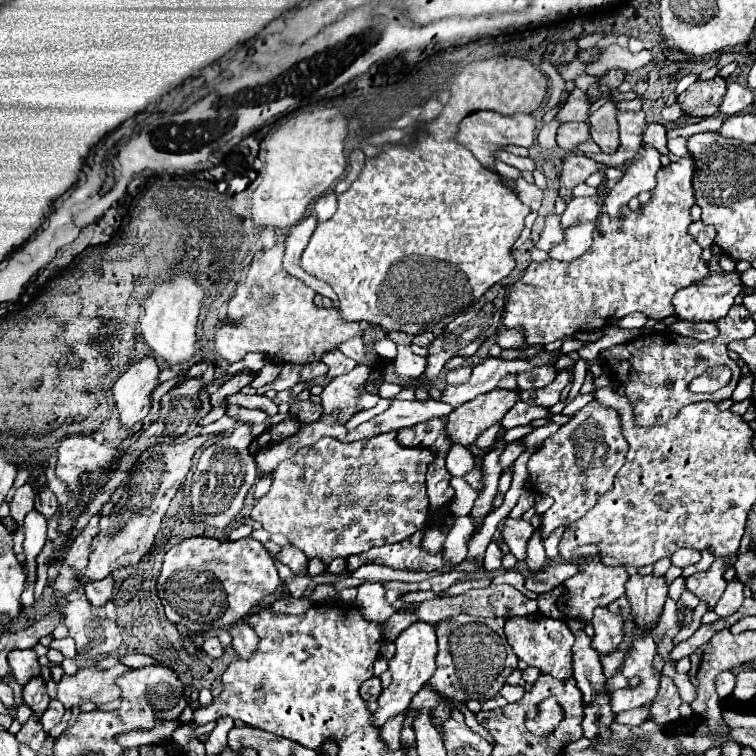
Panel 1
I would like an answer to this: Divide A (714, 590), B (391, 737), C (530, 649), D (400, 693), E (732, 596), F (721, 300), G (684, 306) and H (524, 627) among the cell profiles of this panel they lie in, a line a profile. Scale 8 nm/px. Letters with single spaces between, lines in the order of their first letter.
A
B
C H
D
E
F G

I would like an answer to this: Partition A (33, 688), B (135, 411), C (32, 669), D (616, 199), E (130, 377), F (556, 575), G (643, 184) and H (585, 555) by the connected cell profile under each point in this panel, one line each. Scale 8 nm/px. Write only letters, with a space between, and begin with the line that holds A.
A
B E
C
D G
F
H

